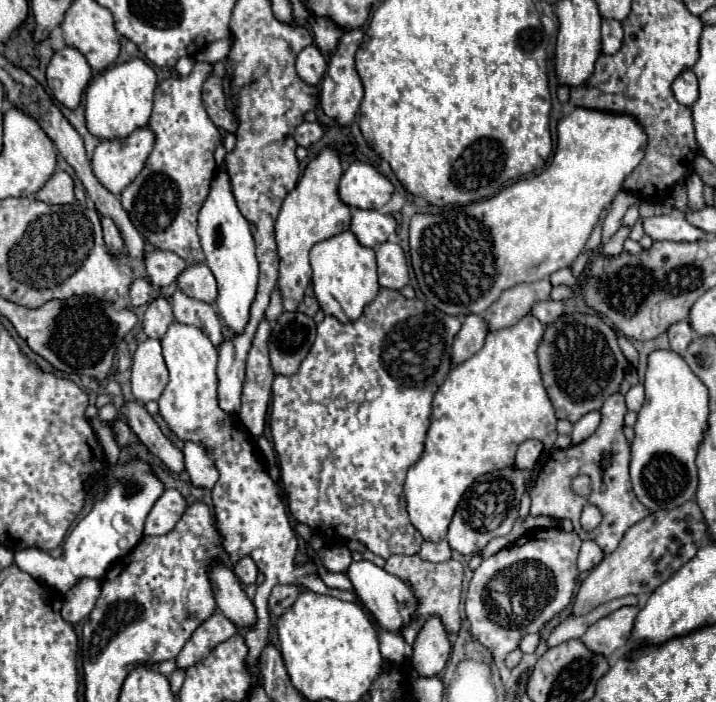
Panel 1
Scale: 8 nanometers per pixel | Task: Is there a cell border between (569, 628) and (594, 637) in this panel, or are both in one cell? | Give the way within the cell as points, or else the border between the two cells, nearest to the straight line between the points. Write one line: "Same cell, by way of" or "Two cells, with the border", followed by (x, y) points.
Two cells, with the border (580, 638), (590, 625), (609, 615), (612, 611), (624, 608), (626, 605), (640, 606)

